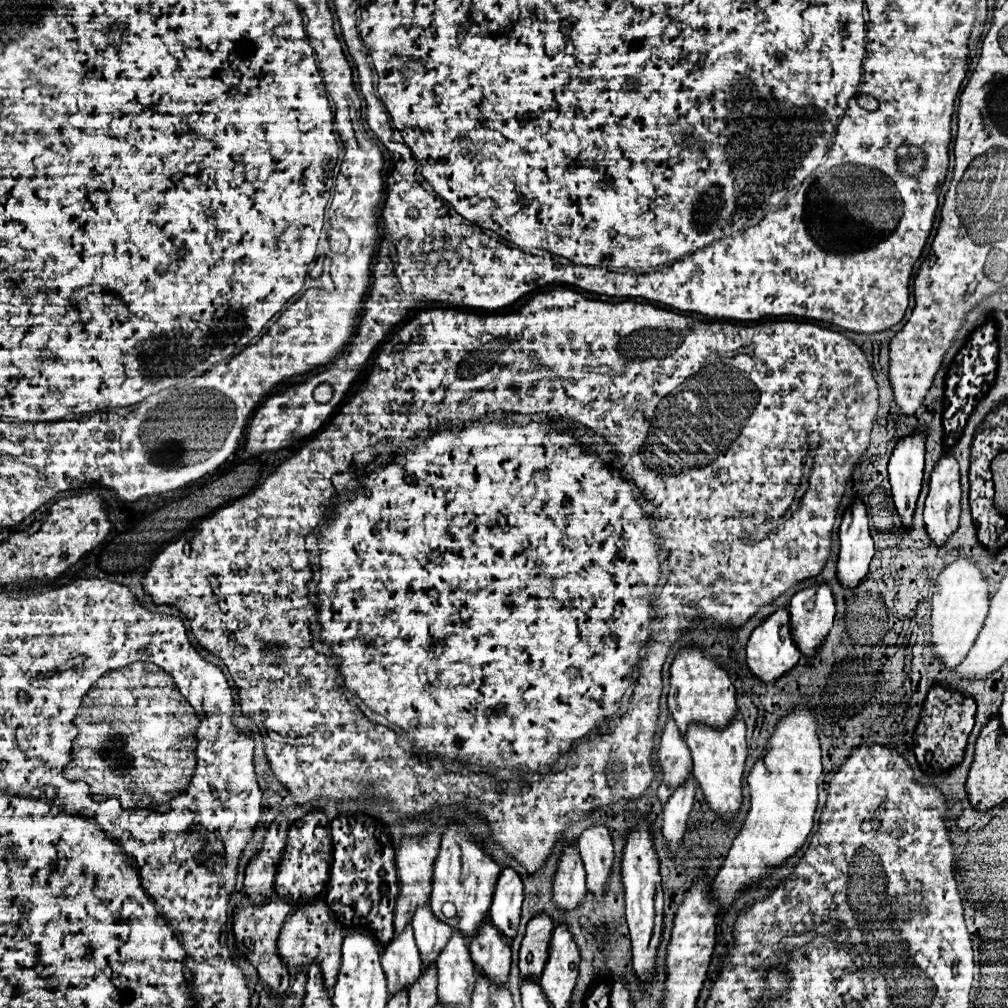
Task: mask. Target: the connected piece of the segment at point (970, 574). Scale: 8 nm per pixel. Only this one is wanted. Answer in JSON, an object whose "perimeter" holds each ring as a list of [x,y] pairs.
{"perimeter":[[[960,557],[946,565],[936,581],[936,593],[932,597],[932,643],[934,653],[950,669],[962,663],[974,645],[976,635],[984,627],[990,605],[988,587],[988,577],[984,577],[980,565],[968,557]]]}

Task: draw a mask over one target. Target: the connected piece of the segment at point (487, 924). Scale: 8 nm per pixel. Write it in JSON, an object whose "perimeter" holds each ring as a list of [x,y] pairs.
{"perimeter":[[[490,919],[482,921],[474,937],[470,939],[470,955],[480,971],[488,971],[488,975],[492,975],[492,979],[496,979],[498,983],[508,981],[512,963],[510,947],[506,943],[506,937]]]}

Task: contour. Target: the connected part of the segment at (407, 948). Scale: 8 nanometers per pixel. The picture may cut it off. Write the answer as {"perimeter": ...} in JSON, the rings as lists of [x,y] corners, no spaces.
{"perimeter":[[[408,923],[400,933],[396,933],[382,951],[382,967],[388,979],[388,991],[396,993],[416,981],[422,971],[420,951],[414,941],[412,925]]]}

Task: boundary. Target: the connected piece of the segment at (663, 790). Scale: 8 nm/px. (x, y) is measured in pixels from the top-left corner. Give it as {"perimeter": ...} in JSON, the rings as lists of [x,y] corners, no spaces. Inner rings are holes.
{"perimeter":[[[668,717],[660,737],[658,767],[662,773],[658,797],[662,803],[666,803],[676,785],[680,785],[692,773],[692,753],[672,717]]]}

